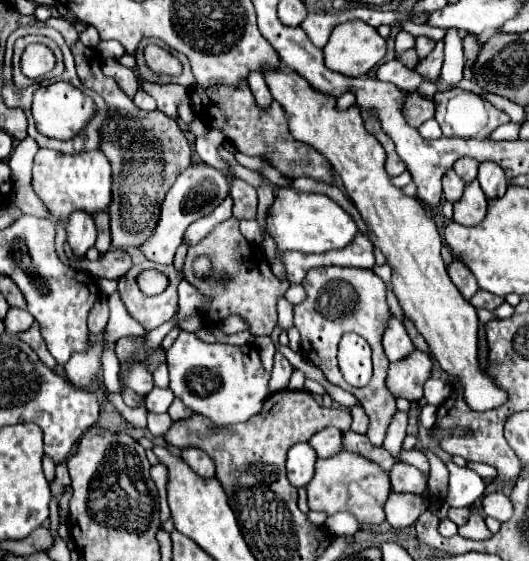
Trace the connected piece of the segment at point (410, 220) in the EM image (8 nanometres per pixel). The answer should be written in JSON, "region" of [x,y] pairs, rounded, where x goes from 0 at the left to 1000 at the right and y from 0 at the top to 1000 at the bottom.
{"region":[[[550,125],[505,128],[501,146],[516,175],[539,196],[554,246],[607,271],[641,310],[656,349],[667,357],[686,396],[694,399],[698,428],[713,446],[724,449],[732,471],[743,481],[739,517],[750,528],[758,553],[807,606],[830,652],[875,684],[875,706],[883,720],[902,734],[917,734],[921,727],[951,720],[958,702],[940,692],[936,681],[905,656],[902,553],[879,538],[879,531],[864,520],[864,510],[845,492],[841,471],[834,463],[837,428],[822,392],[807,385],[803,364],[792,353],[769,349],[739,324],[739,314],[728,303],[732,275],[716,250],[690,232],[679,193],[664,189],[641,200],[633,193],[629,171],[595,164],[580,143]]]}

